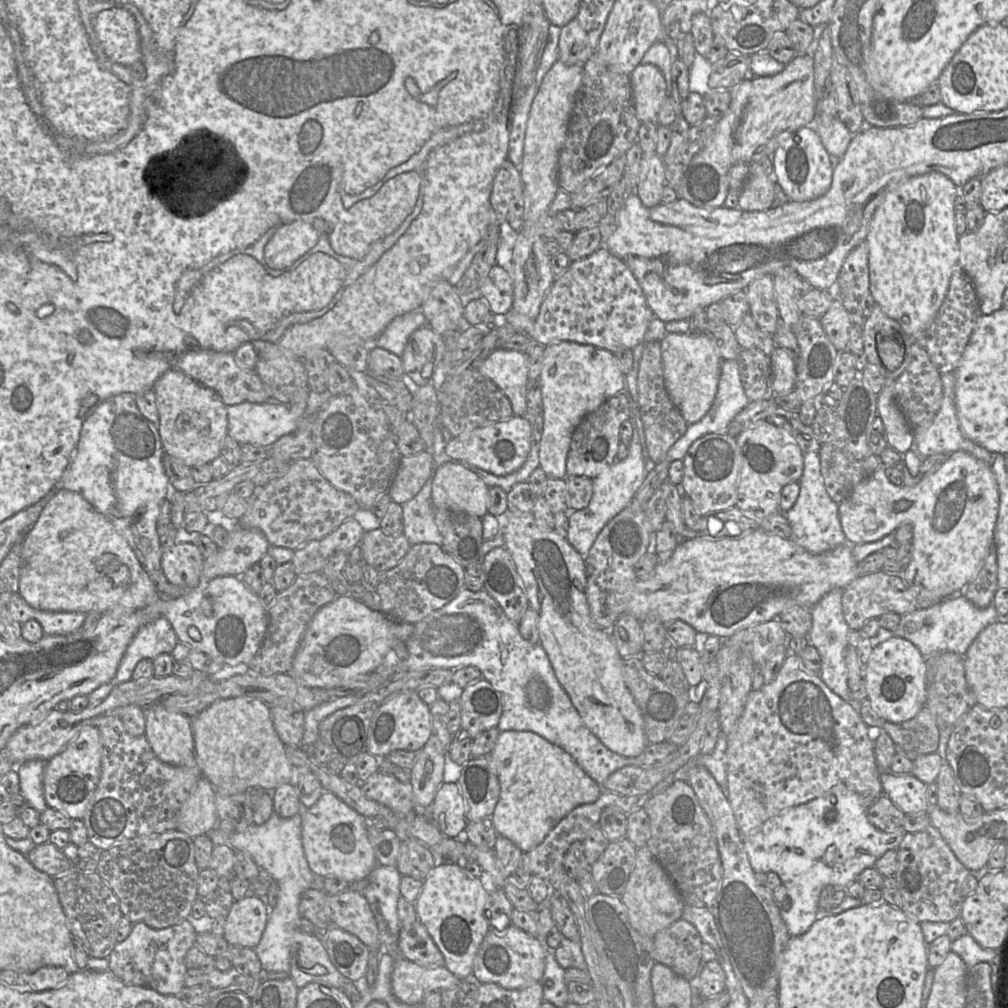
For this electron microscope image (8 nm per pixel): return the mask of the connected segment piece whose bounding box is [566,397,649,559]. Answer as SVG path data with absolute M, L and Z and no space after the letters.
M630 397L630 418L628 420L632 423L633 436L627 458L622 461L616 460L593 479L592 498L586 508L569 512L569 528L566 539L584 559L604 526L629 506L649 473L645 469L645 460L638 434L638 429L642 429L643 426L639 415L639 407L634 405Z

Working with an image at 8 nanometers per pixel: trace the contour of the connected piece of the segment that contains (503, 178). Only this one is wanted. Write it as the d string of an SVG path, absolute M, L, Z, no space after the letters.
M507 158L496 173L490 195L490 203L498 222L506 222L511 201L522 192L523 181L519 167Z

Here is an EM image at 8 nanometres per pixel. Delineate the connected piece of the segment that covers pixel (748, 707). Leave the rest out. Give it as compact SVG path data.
M794 653L786 656L784 663L779 670L775 680L771 683L764 683L759 690L751 690L742 715L727 736L727 798L730 802L739 831L744 836L753 835L768 819L778 815L783 810L805 804L815 798L827 793L838 783L846 785L849 789L861 793L870 793L874 796L883 794L880 782L880 770L874 755L874 733L862 720L858 706L854 703L844 701L835 694L822 681L818 674L808 672L801 663L801 660Z

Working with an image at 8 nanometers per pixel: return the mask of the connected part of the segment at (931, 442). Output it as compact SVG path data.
M956 371L941 374L941 380L943 385L943 398L940 408L928 427L918 427L913 431L914 442L911 449L904 454L905 463L912 477L920 477L920 466L922 461L932 454L953 453L962 450L990 466L998 455L966 438L960 430L955 397Z

